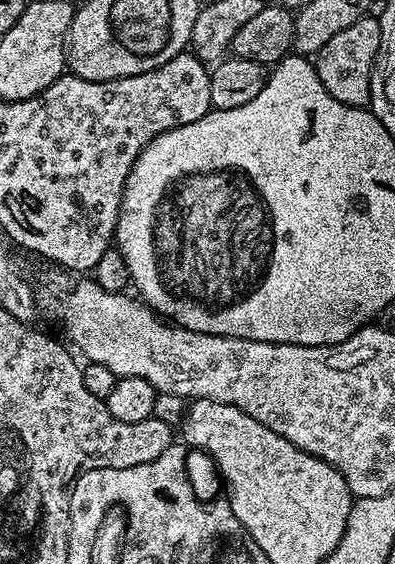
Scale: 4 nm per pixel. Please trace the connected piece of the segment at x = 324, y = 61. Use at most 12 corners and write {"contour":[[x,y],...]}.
{"contour":[[379,18],[334,33],[314,56],[330,97],[372,102]]}

